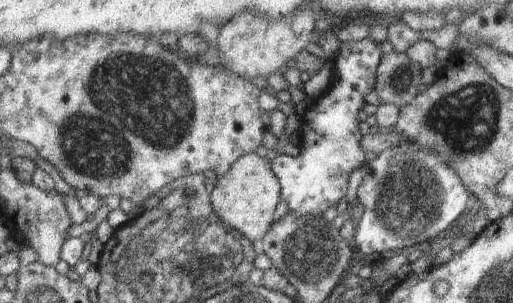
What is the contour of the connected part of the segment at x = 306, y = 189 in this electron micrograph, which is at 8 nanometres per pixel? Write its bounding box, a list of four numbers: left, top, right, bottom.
[270,37,381,219]

